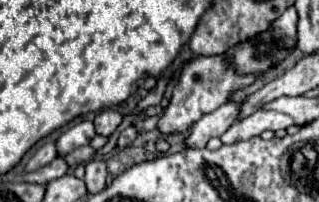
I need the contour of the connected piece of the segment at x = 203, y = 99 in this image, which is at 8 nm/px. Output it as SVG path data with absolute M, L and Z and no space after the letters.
M217 54L217 56L197 56L193 60L189 60L187 64L183 64L181 68L181 76L173 88L173 96L169 106L165 108L163 116L157 122L157 130L165 136L169 134L183 134L187 132L203 114L213 112L215 108L219 108L221 104L225 104L237 90L253 84L257 78L261 76L261 72L251 72L251 74L239 74L229 66L229 60L225 54Z

